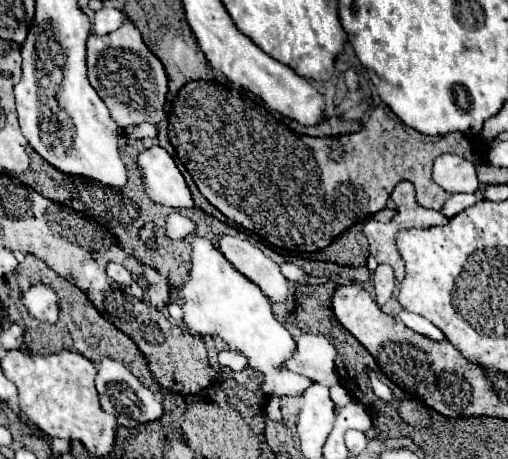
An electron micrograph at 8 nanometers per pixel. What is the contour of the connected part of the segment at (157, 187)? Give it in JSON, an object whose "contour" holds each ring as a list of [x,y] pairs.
{"contour":[[[155,145],[151,149],[145,149],[139,155],[139,169],[143,173],[145,191],[151,201],[175,209],[193,207],[191,191],[185,183],[185,177],[163,147]]]}

